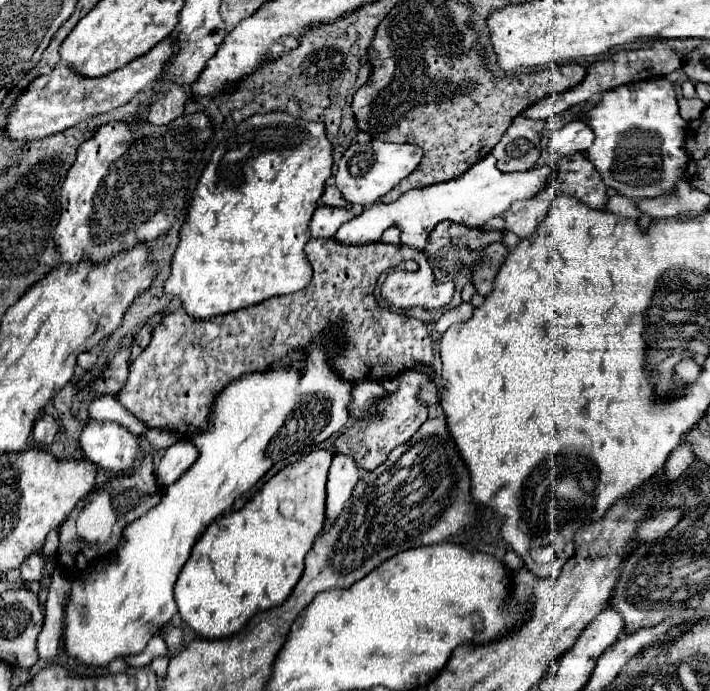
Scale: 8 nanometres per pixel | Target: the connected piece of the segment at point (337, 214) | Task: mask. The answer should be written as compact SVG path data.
M317 206L311 218L311 236L313 238L333 238L341 224L354 218L351 208L331 208L331 206Z

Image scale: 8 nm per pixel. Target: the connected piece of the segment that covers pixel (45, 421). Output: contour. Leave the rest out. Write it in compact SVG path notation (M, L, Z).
M43 414L33 426L33 438L35 438L35 442L39 442L43 446L49 446L55 440L57 432L59 432L59 424L49 414Z

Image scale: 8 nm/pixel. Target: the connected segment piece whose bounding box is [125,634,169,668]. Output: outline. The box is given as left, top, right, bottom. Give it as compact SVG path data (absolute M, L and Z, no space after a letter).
M157 634L157 636L153 636L153 638L149 640L147 648L145 648L141 654L129 656L129 658L125 658L125 662L127 662L129 666L133 666L133 668L143 668L143 666L151 664L151 660L155 660L155 658L159 658L159 656L167 656L167 654L169 654L167 644L165 644L163 638Z

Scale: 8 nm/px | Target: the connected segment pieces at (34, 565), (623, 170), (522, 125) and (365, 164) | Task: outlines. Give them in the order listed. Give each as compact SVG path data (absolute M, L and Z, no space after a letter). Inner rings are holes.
M33 554L33 556L29 556L29 560L25 560L25 564L20 566L20 577L25 580L41 580L41 576L43 576L43 566L45 566L45 562L43 562L43 554Z
M667 78L623 84L605 92L597 104L583 112L583 122L587 122L587 126L595 132L595 140L587 156L595 170L603 176L603 182L615 192L629 198L655 198L673 192L675 182L683 178L683 166L689 162L689 154L685 152L687 122L679 114L675 86Z
M519 114L491 152L497 158L497 168L501 172L531 170L541 156L541 132L545 124L545 120L529 120Z
M371 140L367 144L351 144L347 152L341 156L335 182L345 200L349 204L359 206L371 206L379 202L383 194L387 194L391 188L395 188L403 178L407 178L421 162L423 150L415 144L391 144L391 142L377 142ZM379 166L379 172L377 172Z

